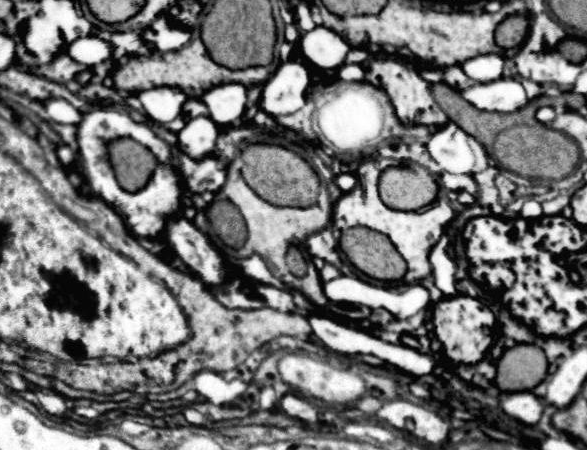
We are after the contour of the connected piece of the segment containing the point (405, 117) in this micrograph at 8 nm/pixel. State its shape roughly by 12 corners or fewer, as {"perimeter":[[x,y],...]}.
{"perimeter":[[374,58],[366,82],[390,96],[404,124],[444,126],[432,84],[408,62]]}

